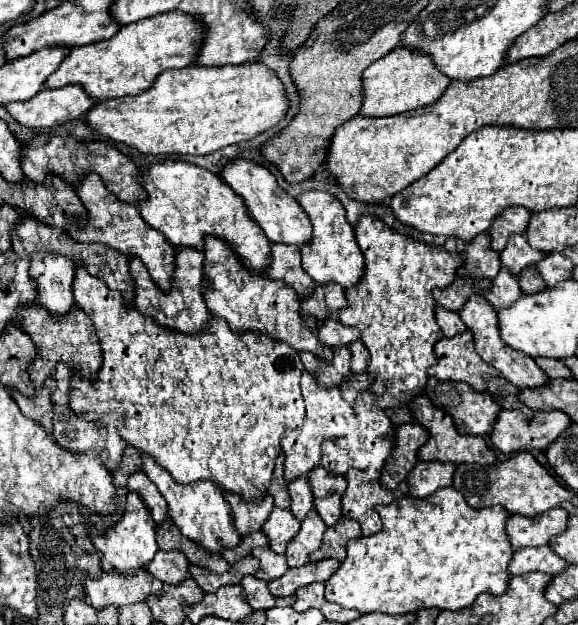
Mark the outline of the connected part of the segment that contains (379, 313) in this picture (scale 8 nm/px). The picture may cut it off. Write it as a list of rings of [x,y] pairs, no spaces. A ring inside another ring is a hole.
[[[364,215],[358,221],[356,241],[358,241],[360,251],[364,253],[366,271],[364,271],[364,279],[356,287],[346,291],[348,307],[340,313],[340,323],[358,327],[358,331],[362,335],[360,339],[366,345],[366,349],[370,351],[368,373],[374,379],[372,391],[378,399],[376,405],[380,409],[400,409],[400,407],[410,405],[418,397],[418,393],[426,387],[428,369],[436,365],[434,345],[436,345],[436,341],[440,341],[444,337],[434,319],[436,303],[434,303],[432,291],[448,287],[456,279],[456,271],[462,267],[464,261],[460,255],[450,255],[444,249],[428,247],[428,245],[412,241],[400,233],[394,233],[382,221],[378,221],[370,215]]]

